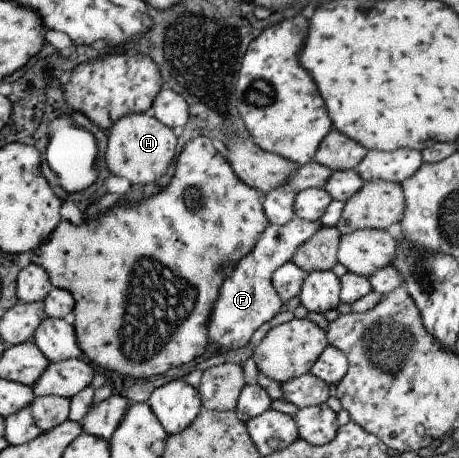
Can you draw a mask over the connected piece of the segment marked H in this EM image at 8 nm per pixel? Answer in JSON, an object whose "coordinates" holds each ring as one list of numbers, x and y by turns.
{"coordinates":[[135,113,118,118,106,132,106,165,113,176,126,178,132,187,141,187,162,177,176,155,176,136,149,113]]}

